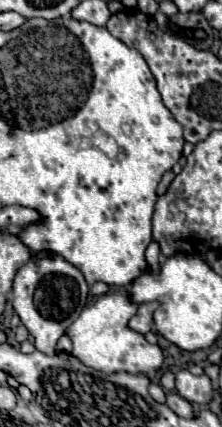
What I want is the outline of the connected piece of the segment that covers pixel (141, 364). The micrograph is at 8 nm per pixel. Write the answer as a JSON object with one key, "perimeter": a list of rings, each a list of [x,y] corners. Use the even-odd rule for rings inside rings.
{"perimeter":[[[116,293],[102,295],[92,307],[86,307],[80,313],[80,317],[68,327],[66,335],[72,341],[72,355],[78,361],[86,363],[88,367],[94,367],[96,371],[142,373],[152,379],[160,369],[164,357],[158,345],[150,345],[144,339],[144,335],[134,333],[128,327],[128,319],[136,313],[136,309],[138,305],[126,295],[116,295]]]}

